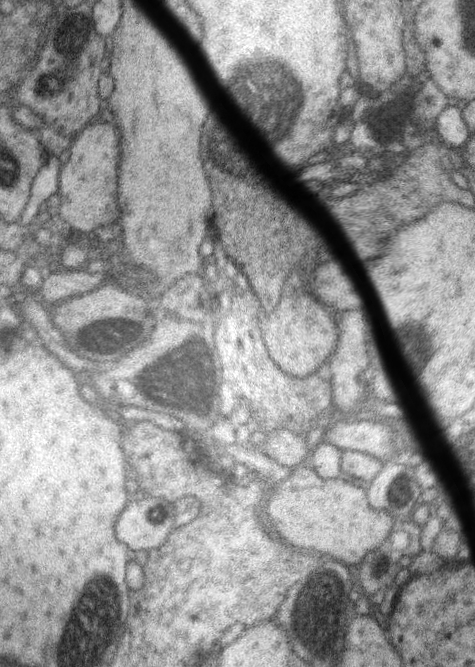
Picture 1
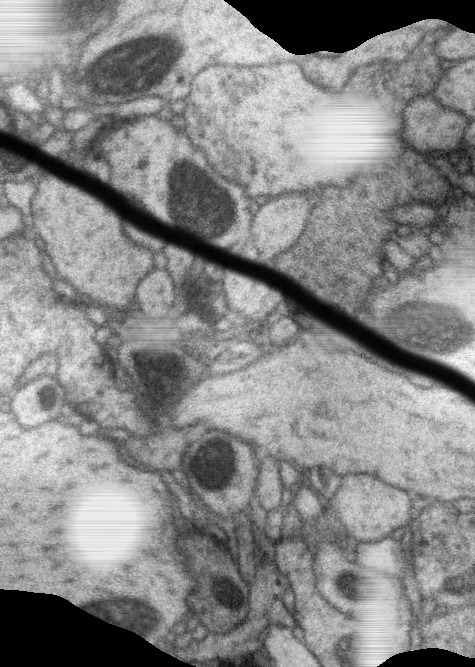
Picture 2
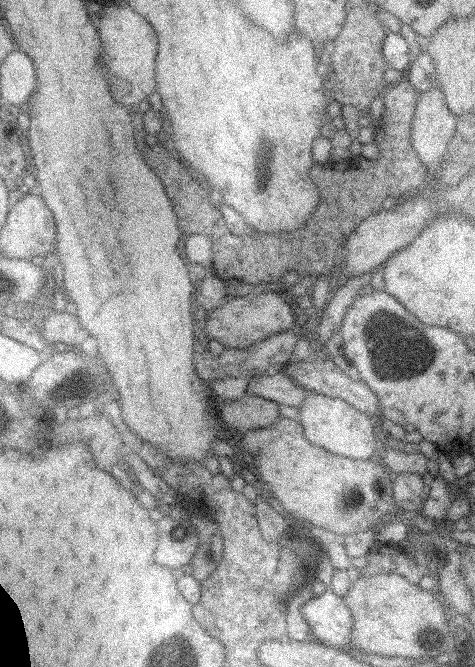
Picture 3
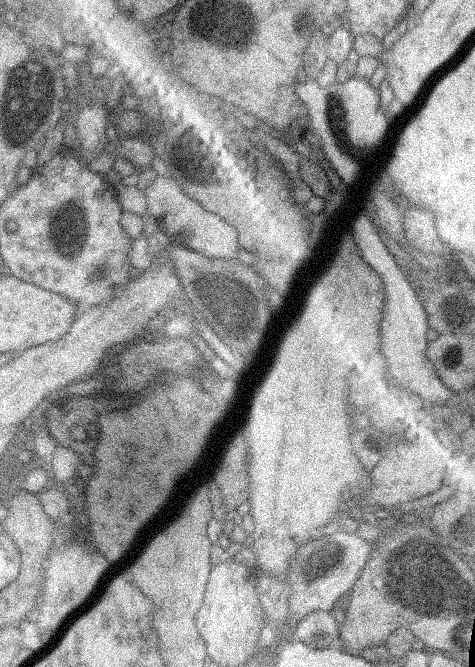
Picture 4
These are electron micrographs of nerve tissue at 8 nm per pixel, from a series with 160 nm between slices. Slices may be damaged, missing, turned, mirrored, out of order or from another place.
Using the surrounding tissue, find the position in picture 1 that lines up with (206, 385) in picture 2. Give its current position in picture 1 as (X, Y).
(190, 342)

